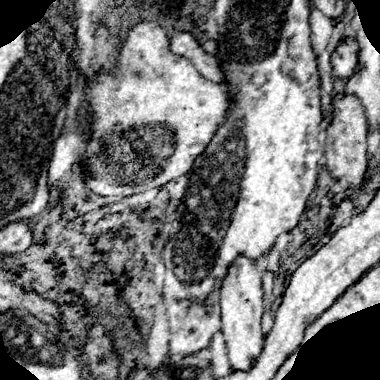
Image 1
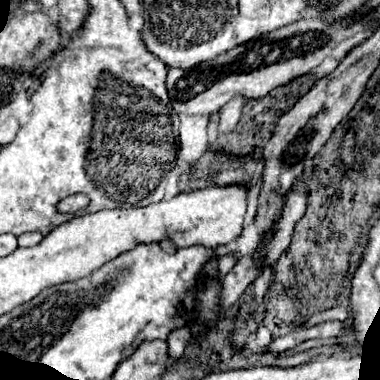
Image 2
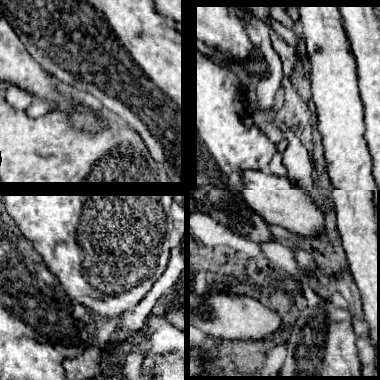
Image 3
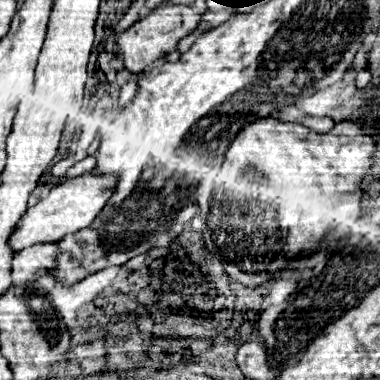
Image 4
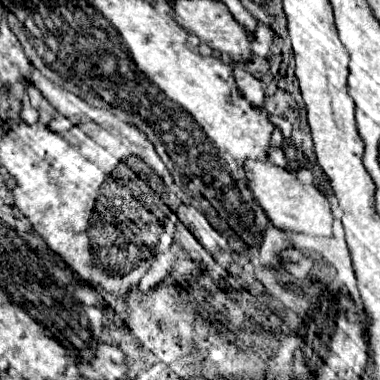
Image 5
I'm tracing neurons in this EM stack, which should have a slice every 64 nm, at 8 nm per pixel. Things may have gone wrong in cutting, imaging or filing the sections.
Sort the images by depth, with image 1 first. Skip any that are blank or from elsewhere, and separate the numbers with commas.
1, 4, 5, 3, 2

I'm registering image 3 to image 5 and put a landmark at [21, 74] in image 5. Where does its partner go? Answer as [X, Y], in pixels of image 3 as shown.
[16, 59]

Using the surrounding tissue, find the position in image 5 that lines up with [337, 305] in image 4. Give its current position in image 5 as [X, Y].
[34, 305]

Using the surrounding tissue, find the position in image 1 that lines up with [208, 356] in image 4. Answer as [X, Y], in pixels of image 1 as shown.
[36, 268]

